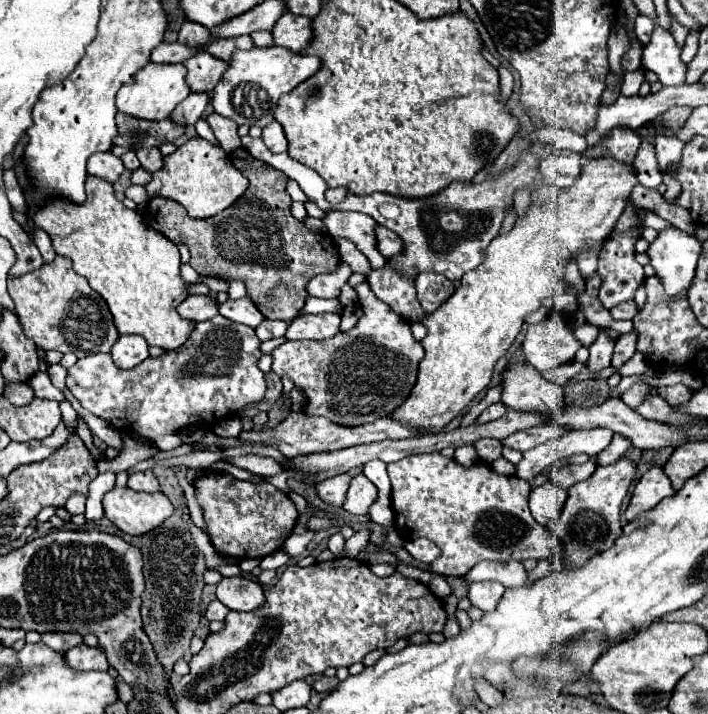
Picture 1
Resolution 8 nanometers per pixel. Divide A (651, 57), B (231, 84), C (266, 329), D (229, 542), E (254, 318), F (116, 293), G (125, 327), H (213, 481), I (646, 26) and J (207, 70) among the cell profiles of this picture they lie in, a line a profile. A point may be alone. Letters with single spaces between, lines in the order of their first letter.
A
B
C
D H
E
F G
I
J

